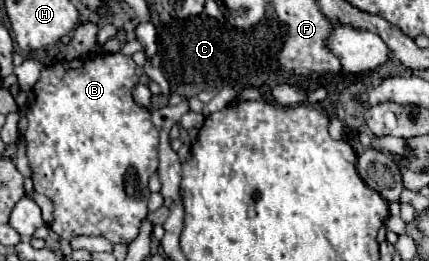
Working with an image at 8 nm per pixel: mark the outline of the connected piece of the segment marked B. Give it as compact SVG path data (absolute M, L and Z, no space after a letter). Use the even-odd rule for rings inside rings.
M120 52L116 54L102 54L102 56L94 56L94 58L88 58L88 60L70 60L70 62L60 62L60 64L52 64L52 66L46 66L42 70L42 78L38 80L38 84L34 86L34 100L24 108L24 116L20 118L18 122L18 128L22 132L22 136L26 138L26 156L28 156L28 164L30 164L30 170L32 170L32 180L34 180L34 190L38 194L44 194L52 200L52 206L54 206L54 220L50 224L50 228L60 236L64 238L66 242L72 240L74 236L80 236L80 234L86 234L86 236L104 236L108 238L112 244L114 242L132 242L136 236L138 236L138 230L140 230L140 222L146 218L148 214L148 208L146 208L146 202L150 198L150 190L148 190L148 180L150 176L158 170L158 130L152 126L150 122L150 112L142 106L138 106L134 100L132 100L132 88L134 84L138 82L138 74L136 74L136 64L132 62L130 56L124 56ZM130 174L130 194L126 190L126 176Z

